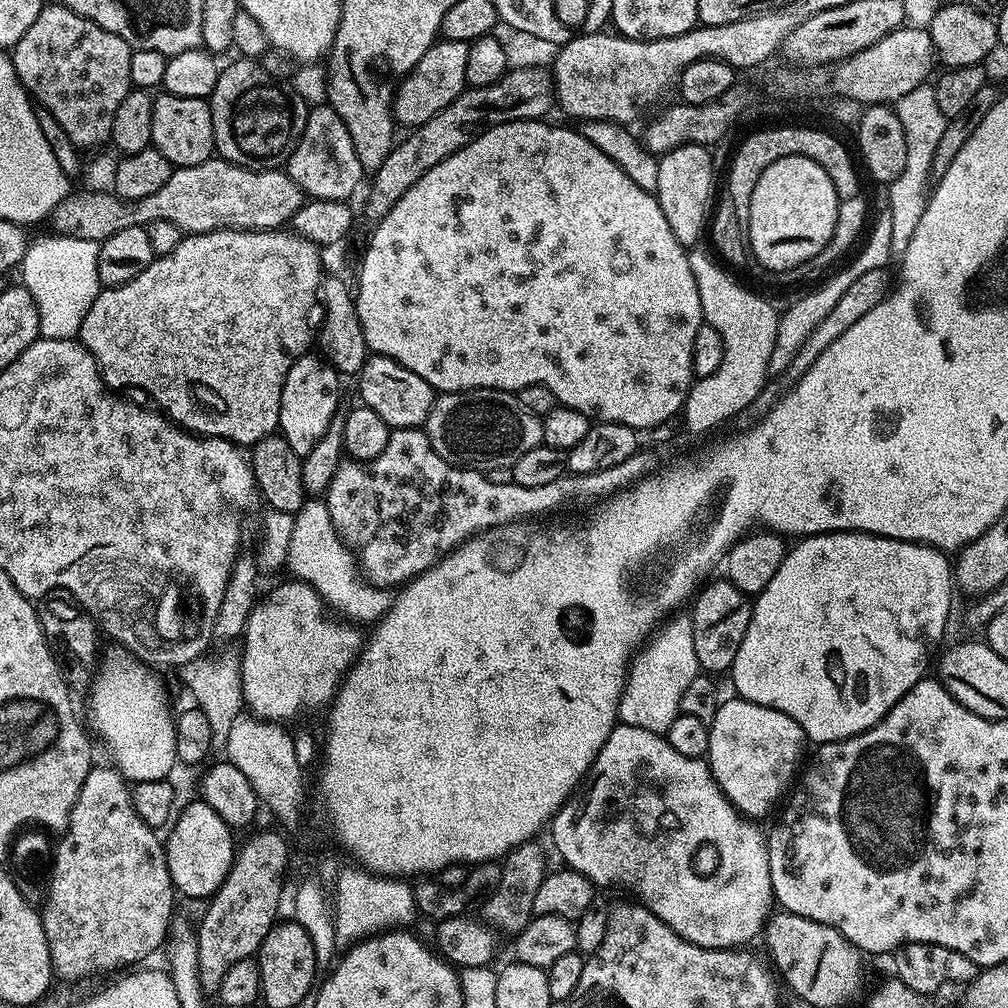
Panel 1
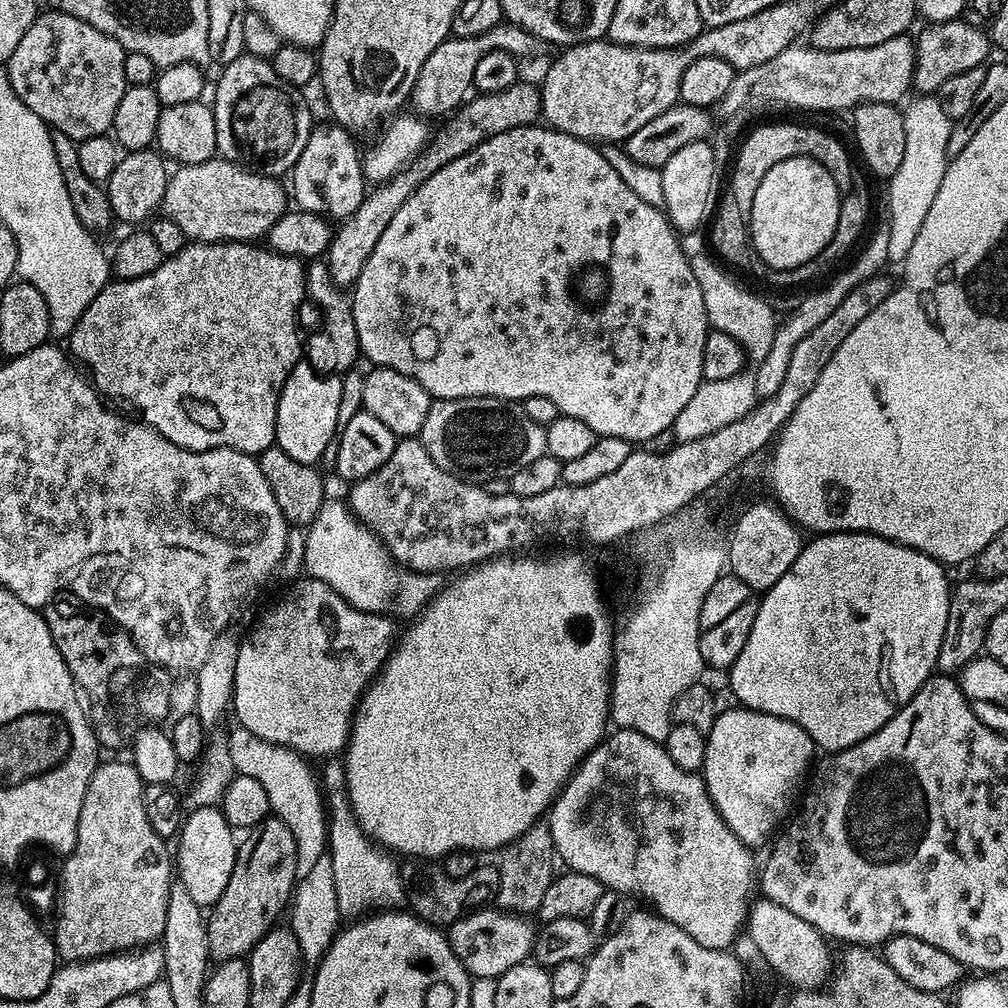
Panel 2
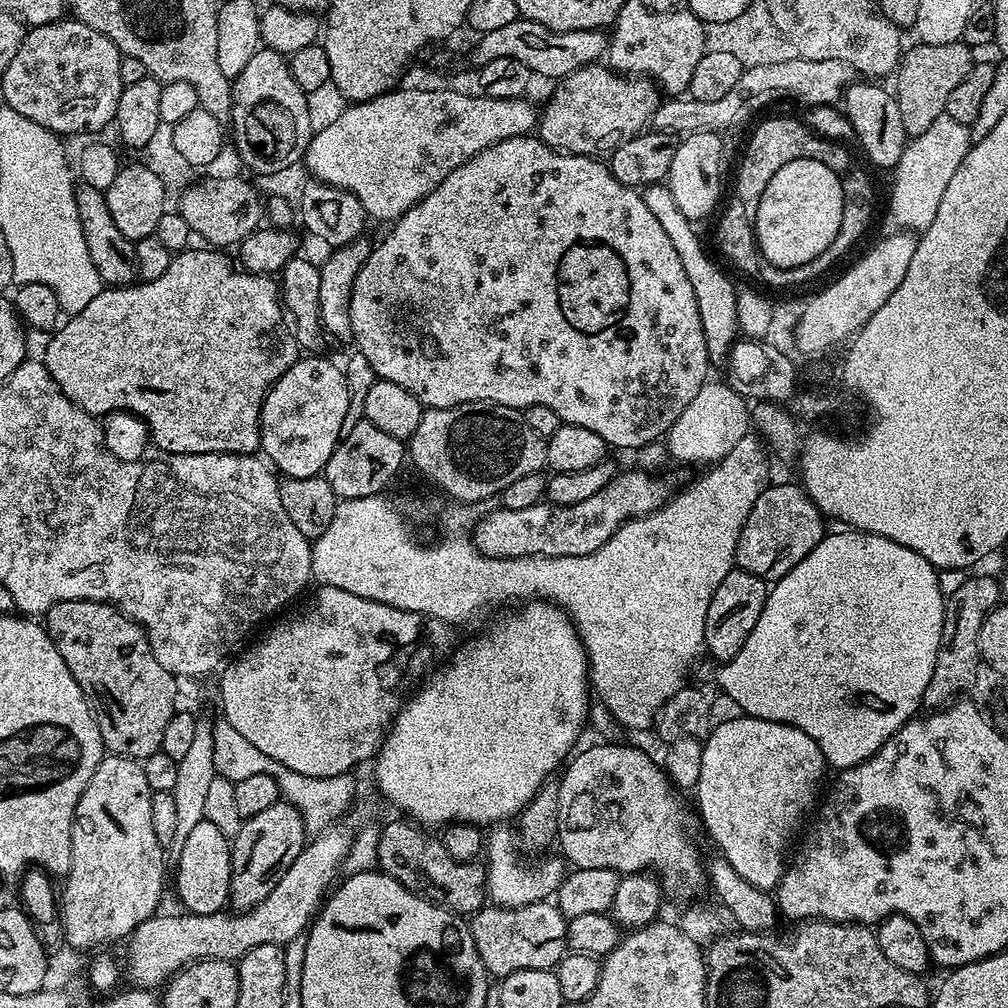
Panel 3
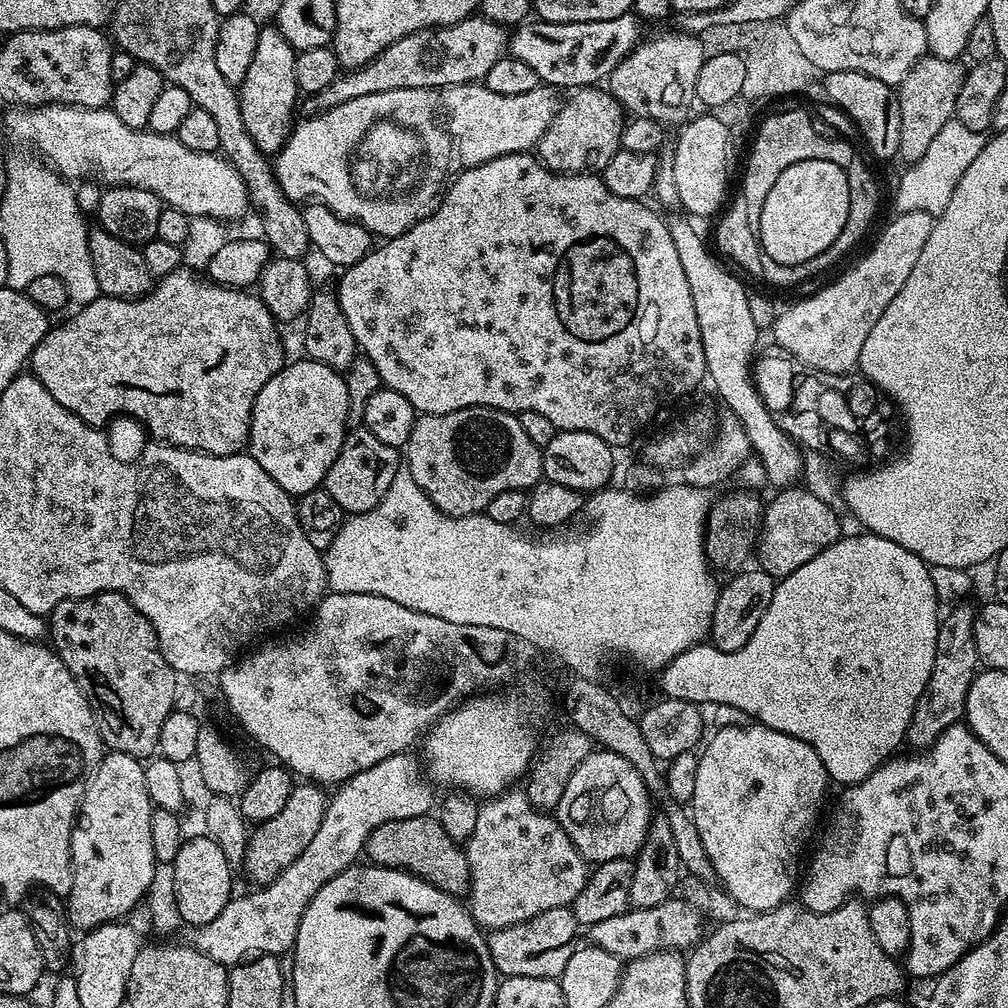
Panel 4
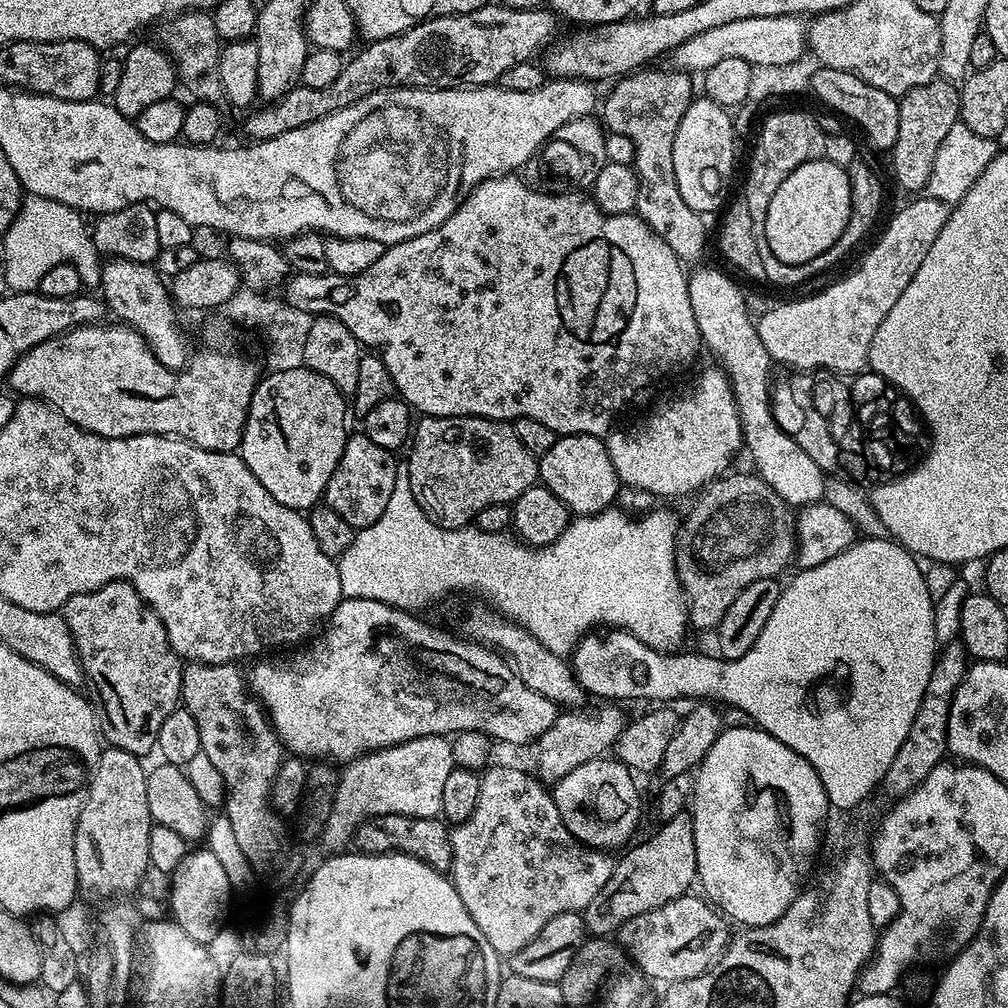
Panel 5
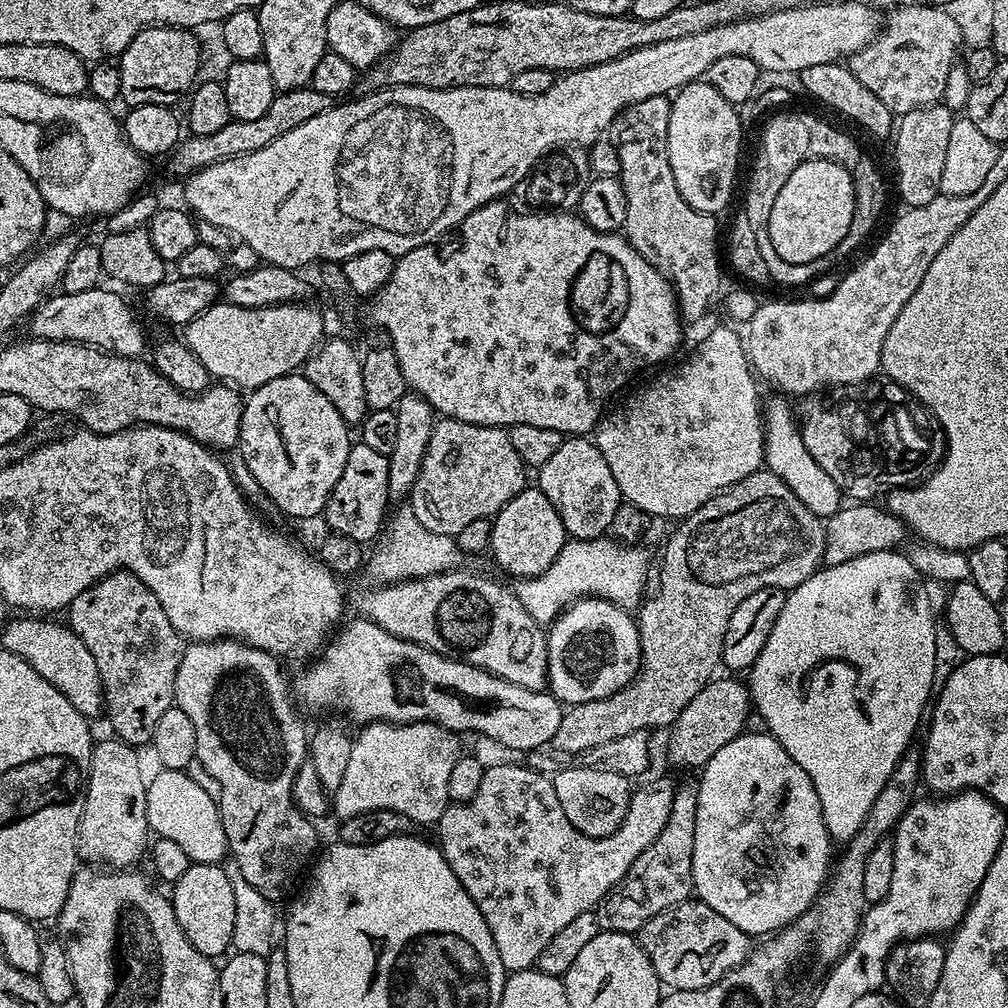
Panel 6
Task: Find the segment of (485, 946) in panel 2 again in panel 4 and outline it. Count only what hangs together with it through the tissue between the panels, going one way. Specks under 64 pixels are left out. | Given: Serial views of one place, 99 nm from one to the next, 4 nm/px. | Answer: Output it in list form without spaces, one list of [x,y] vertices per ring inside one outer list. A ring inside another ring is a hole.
[[[571,907],[551,908],[514,926],[493,928],[487,933],[488,953],[501,977],[525,976],[526,978],[558,978],[566,970],[574,951],[572,939],[578,925]]]

